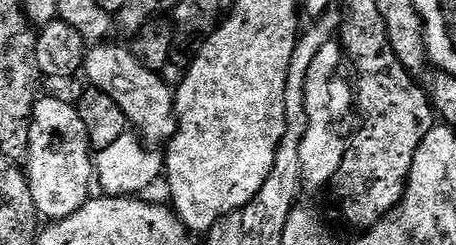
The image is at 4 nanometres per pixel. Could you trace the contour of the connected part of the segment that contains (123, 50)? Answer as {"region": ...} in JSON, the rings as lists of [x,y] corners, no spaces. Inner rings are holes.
{"region":[[[96,44],[89,49],[82,71],[83,77],[88,77],[87,85],[111,96],[117,102],[118,108],[126,112],[129,123],[135,127],[145,143],[156,148],[165,145],[176,134],[173,89],[170,86],[168,88],[157,71],[143,66],[127,45],[108,45],[112,44]]]}

